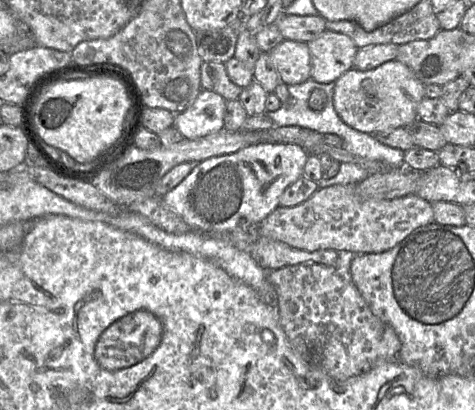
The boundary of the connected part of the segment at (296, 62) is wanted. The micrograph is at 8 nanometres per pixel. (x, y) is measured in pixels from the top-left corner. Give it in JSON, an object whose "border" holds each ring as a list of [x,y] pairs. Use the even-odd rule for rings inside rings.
{"border":[[[284,40],[269,53],[280,81],[284,84],[300,84],[311,78],[308,43]]]}

